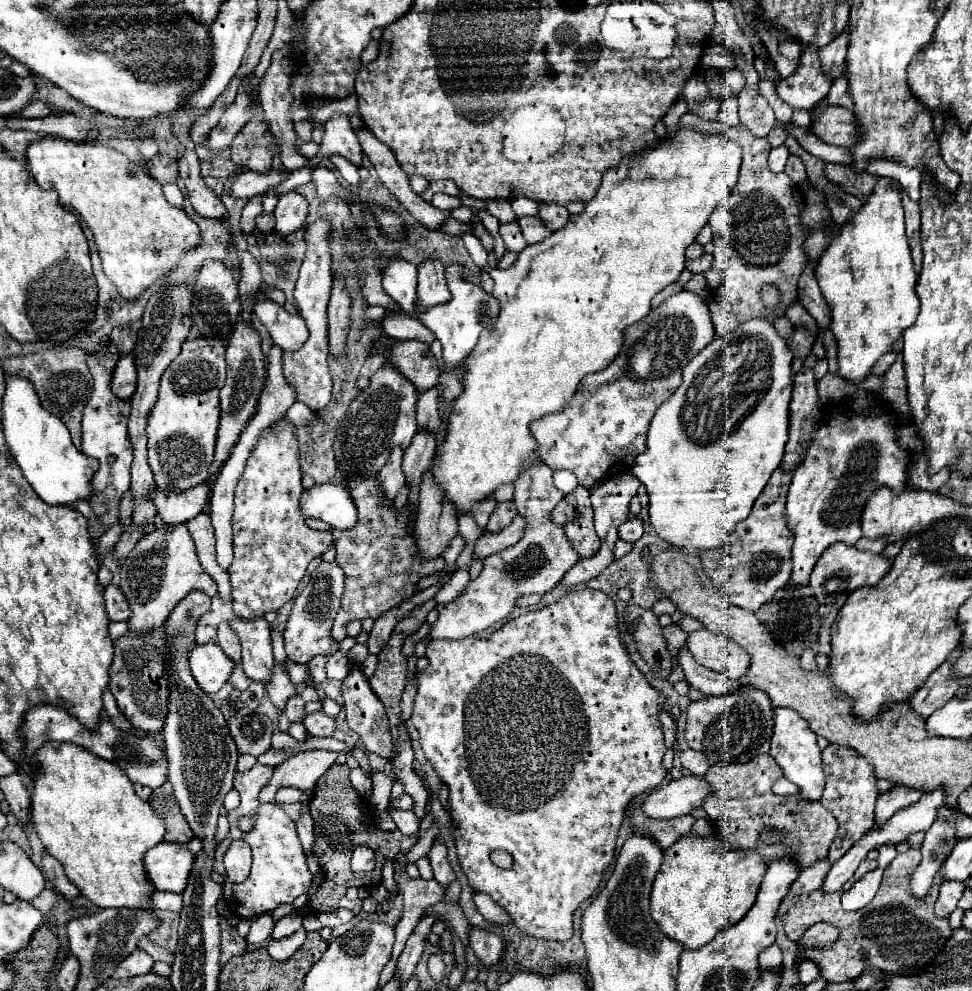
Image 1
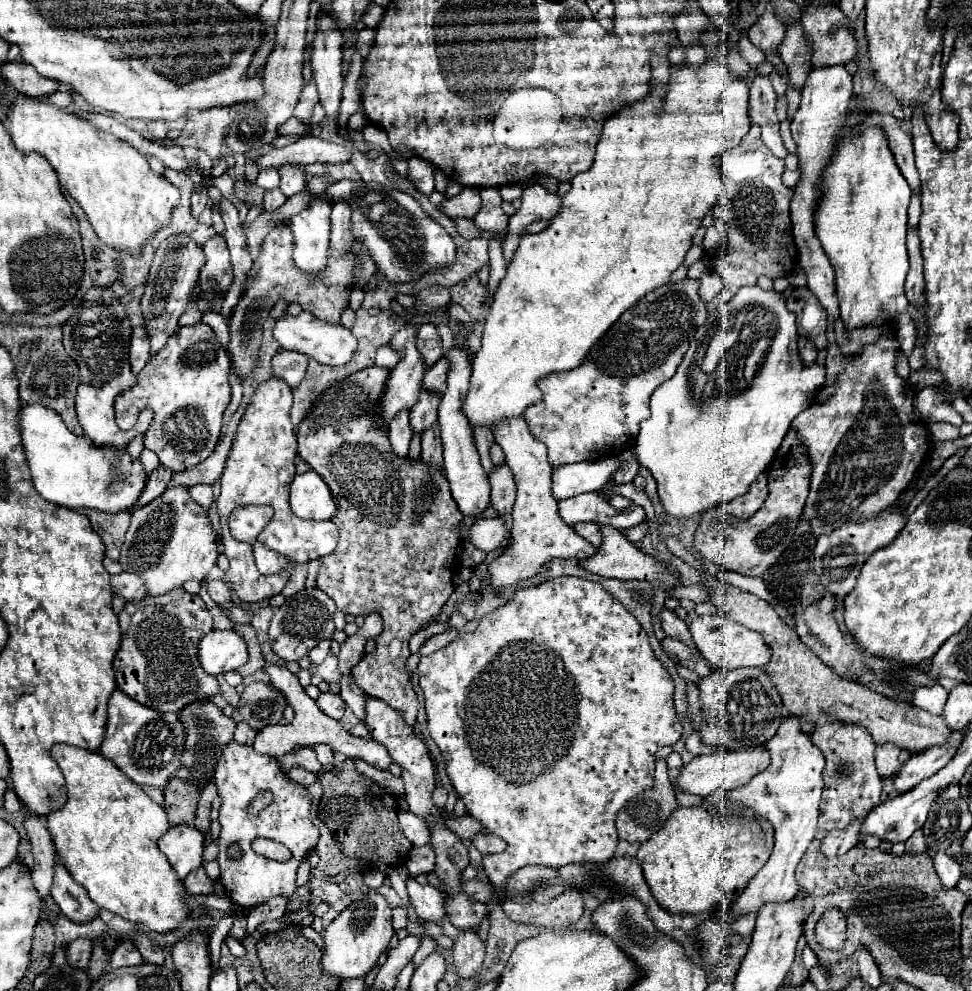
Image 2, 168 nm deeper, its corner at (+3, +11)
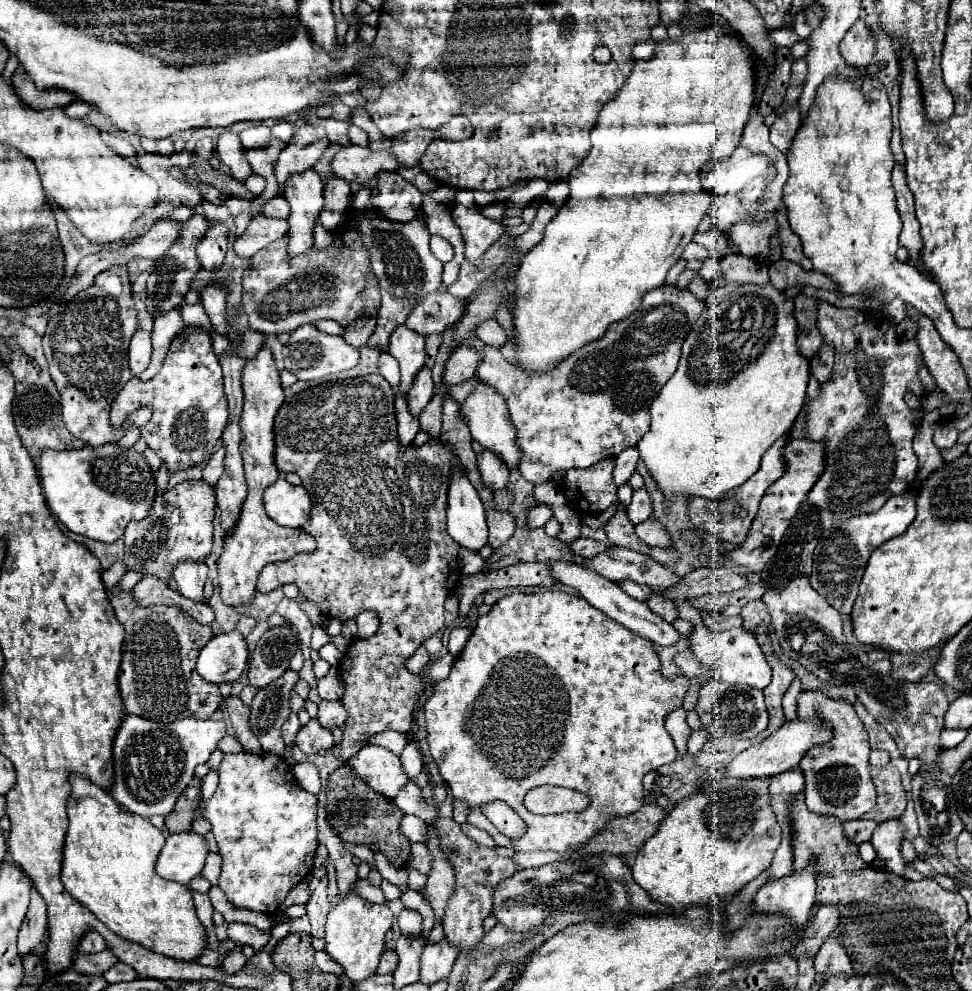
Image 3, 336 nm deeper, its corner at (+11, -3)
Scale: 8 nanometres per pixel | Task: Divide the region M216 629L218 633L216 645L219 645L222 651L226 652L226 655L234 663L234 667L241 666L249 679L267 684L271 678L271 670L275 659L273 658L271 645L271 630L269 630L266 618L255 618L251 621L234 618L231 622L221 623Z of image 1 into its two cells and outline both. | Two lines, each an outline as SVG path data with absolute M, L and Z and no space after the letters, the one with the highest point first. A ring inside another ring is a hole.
M265 617L251 621L234 618L229 625L239 639L243 672L249 679L267 684L275 663L268 621Z
M229 622L221 623L216 629L218 633L216 645L219 645L222 651L226 652L226 655L228 655L229 659L234 663L234 667L240 666L242 659L241 647L238 637L235 636L234 631L230 628Z

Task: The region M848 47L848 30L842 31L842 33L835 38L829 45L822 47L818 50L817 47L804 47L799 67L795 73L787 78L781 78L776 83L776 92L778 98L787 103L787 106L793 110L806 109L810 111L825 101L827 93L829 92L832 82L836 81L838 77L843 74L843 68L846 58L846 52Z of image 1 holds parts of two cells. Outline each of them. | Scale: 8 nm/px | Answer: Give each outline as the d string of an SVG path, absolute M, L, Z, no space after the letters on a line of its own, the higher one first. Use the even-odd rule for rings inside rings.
M848 30L835 38L829 45L818 50L821 71L829 78L830 81L836 81L843 74L843 68L848 47Z
M804 47L801 59L799 62L799 67L796 69L795 73L788 76L787 78L781 78L780 81L776 83L776 92L778 98L787 103L787 106L793 110L806 109L810 111L812 108L816 107L825 101L827 93L832 86L832 81L825 76L821 71L821 64L818 57L817 47Z

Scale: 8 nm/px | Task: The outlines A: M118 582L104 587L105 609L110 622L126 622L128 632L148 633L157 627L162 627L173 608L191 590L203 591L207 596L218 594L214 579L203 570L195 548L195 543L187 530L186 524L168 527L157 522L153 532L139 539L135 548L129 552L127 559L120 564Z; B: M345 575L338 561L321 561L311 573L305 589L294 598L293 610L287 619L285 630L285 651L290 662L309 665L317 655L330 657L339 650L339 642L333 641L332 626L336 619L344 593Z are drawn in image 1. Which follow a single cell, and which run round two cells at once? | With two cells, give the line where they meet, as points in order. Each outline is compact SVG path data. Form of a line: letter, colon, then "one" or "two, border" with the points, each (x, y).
A: two, border (117, 583), (129, 607), (129, 616), (126, 621)
B: one

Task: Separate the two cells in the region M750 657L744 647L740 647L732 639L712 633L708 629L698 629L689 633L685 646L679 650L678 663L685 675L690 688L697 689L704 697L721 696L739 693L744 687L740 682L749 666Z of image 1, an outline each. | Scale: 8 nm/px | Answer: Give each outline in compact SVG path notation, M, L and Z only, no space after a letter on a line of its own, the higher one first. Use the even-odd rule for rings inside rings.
M705 628L689 633L685 646L698 665L725 674L729 679L742 679L749 666L750 657L744 647Z
M686 646L679 650L678 663L683 668L685 680L690 688L697 689L704 697L739 693L739 690L744 687L740 680L729 679L725 674L698 665Z

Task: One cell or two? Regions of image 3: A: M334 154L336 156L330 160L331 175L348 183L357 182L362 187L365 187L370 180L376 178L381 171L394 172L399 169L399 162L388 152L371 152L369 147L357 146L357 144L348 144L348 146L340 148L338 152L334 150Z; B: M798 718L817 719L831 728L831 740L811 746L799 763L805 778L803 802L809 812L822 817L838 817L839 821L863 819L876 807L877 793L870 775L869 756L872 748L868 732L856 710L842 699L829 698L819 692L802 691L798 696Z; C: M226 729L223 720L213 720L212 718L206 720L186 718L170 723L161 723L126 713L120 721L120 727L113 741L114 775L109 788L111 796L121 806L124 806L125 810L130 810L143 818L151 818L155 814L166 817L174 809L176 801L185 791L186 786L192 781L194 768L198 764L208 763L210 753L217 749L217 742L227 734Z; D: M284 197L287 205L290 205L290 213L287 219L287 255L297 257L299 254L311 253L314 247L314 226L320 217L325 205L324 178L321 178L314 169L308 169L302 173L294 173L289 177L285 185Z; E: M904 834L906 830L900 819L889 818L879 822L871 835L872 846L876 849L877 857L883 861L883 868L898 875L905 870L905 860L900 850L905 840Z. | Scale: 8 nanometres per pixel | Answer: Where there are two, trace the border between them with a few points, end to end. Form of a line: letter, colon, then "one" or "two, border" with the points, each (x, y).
A: one
B: one
C: one
D: one
E: one

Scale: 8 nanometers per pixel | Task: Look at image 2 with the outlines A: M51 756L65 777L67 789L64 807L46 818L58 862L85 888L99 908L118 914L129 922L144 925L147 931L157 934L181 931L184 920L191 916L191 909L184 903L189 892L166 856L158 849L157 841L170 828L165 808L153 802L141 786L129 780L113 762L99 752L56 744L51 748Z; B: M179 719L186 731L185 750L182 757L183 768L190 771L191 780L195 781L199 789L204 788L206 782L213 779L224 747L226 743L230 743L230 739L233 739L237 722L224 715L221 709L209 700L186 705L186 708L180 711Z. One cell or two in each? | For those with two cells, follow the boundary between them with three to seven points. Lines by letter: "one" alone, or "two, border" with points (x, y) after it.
A: one
B: one

